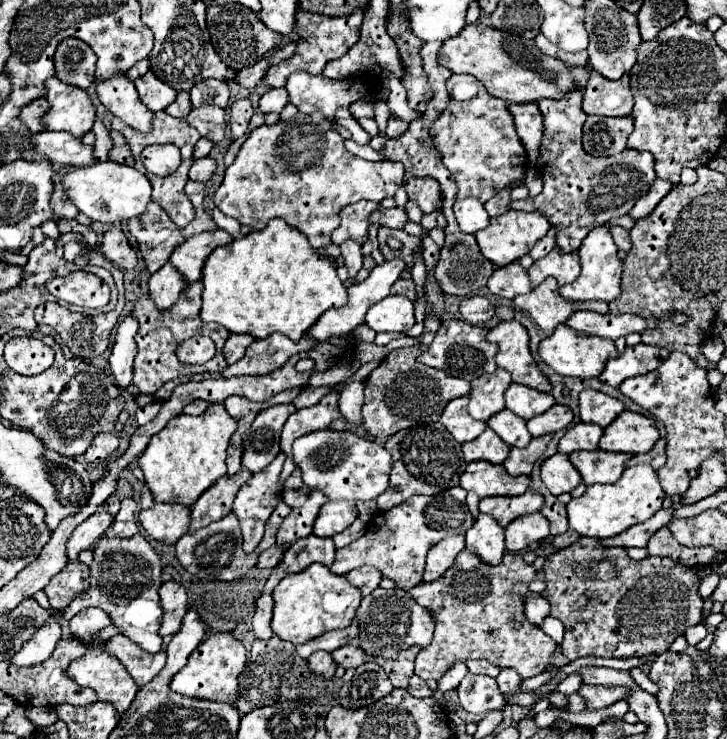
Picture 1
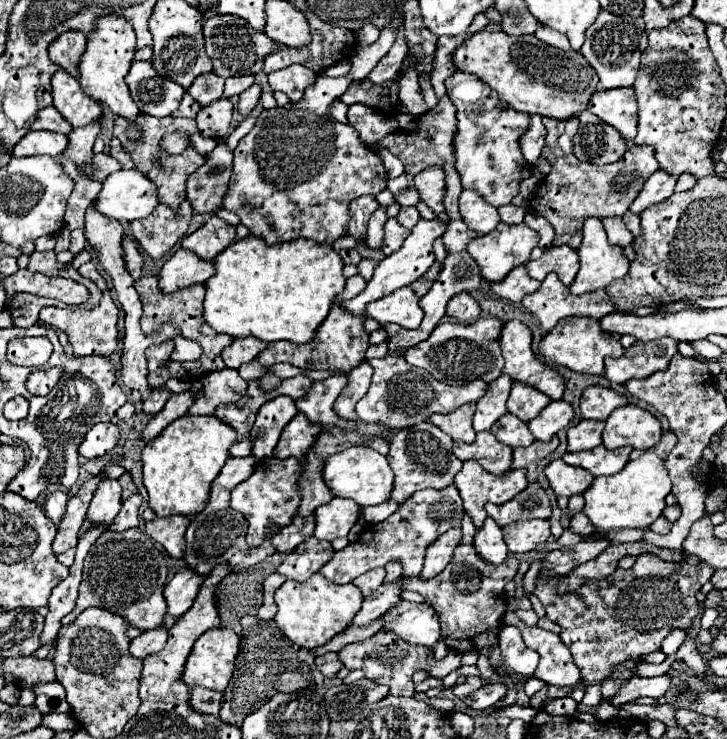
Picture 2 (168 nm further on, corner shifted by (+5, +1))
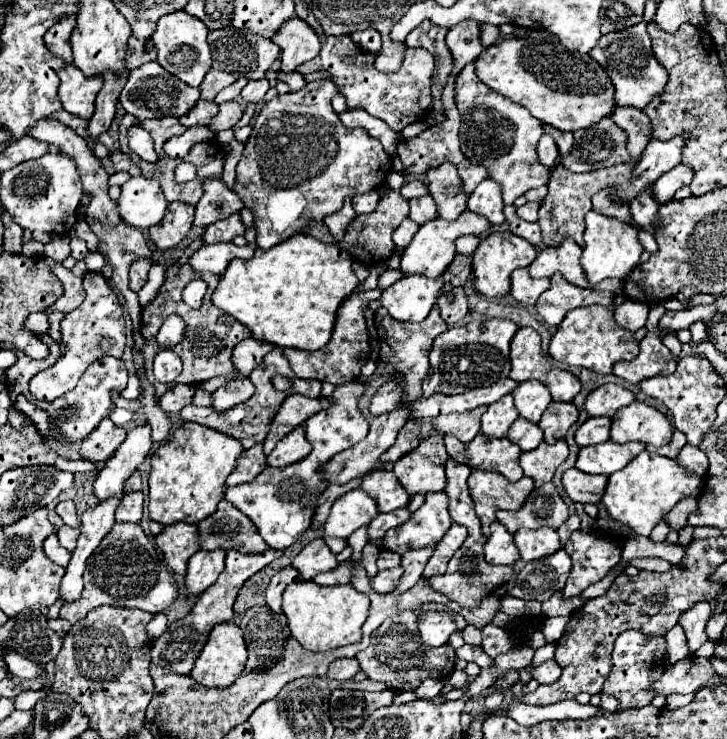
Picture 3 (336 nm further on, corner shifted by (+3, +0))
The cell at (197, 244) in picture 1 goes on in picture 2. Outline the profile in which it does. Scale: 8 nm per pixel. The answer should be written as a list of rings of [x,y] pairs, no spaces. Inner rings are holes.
[[[213,215],[203,227],[187,235],[181,241],[181,247],[193,251],[199,259],[213,261],[213,257],[217,257],[233,241],[235,241],[235,227]]]

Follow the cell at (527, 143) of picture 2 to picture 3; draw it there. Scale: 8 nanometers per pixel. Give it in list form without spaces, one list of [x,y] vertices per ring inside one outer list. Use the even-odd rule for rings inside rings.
[[[549,134],[541,136],[539,146],[537,146],[537,154],[539,154],[539,162],[547,168],[551,168],[555,164],[555,160],[559,158],[559,150],[557,150],[557,146]]]

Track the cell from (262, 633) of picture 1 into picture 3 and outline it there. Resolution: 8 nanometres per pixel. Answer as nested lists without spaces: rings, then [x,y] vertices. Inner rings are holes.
[[[285,566],[283,570],[279,570],[279,572],[271,578],[271,582],[269,582],[269,586],[267,586],[267,592],[265,592],[265,598],[267,598],[269,608],[275,610],[275,612],[281,612],[281,596],[283,596],[283,592],[285,592],[285,588],[287,588],[289,584],[301,582],[301,580],[303,580],[301,574],[299,574],[293,566]]]

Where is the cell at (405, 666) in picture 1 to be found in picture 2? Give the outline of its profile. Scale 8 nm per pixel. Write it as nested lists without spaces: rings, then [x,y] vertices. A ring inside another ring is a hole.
[[[379,631],[379,635],[371,637],[371,639],[365,639],[363,643],[355,643],[355,645],[347,645],[343,647],[337,655],[343,663],[343,667],[347,669],[361,669],[365,673],[367,679],[375,681],[375,683],[383,683],[389,687],[389,693],[391,695],[401,695],[401,697],[413,697],[415,695],[415,687],[413,687],[413,681],[411,681],[411,675],[419,669],[427,671],[431,677],[437,677],[437,679],[443,679],[445,675],[449,675],[453,669],[457,669],[461,665],[461,653],[453,653],[449,651],[449,655],[443,659],[443,661],[435,661],[433,657],[429,659],[427,653],[429,649],[423,649],[423,647],[417,647],[417,645],[411,645],[407,641],[401,641],[397,639],[393,633],[389,631]]]

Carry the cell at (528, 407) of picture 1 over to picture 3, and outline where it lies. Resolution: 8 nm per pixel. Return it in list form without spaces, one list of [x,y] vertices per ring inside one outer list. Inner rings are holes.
[[[537,380],[521,382],[513,390],[513,398],[515,398],[515,406],[517,406],[519,414],[529,422],[539,422],[543,412],[545,412],[545,408],[551,402],[549,390]]]

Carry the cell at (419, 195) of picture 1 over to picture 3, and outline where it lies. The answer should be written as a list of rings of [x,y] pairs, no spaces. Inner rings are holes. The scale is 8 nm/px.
[[[449,162],[441,164],[439,168],[433,168],[427,172],[429,192],[435,198],[439,206],[439,216],[445,220],[457,218],[465,208],[469,194],[465,194],[463,182],[457,174],[457,168],[453,168]]]

